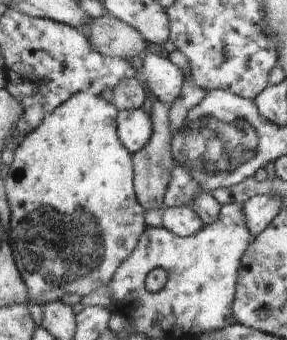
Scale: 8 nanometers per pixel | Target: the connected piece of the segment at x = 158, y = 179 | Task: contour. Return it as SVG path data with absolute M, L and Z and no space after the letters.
M152 97L153 106L151 107L152 135L148 143L134 154L134 171L136 172L135 188L137 189L137 199L146 211L154 209L159 211L164 208L163 197L165 196L167 185L170 179L170 168L174 163L174 157L170 152L170 141L172 138L169 128L168 114L170 108Z

